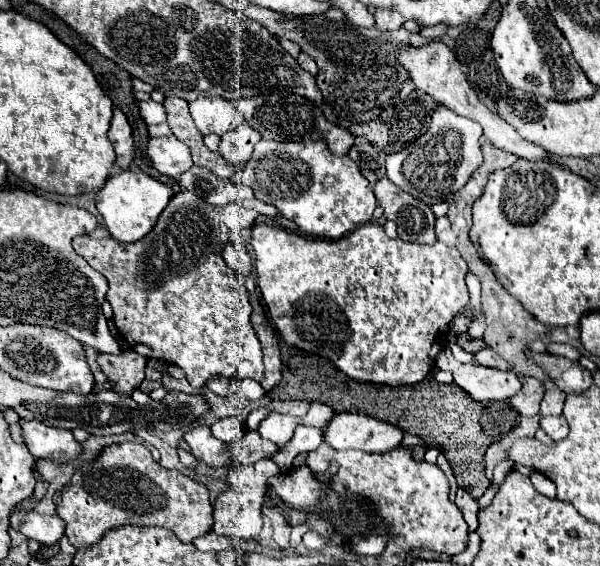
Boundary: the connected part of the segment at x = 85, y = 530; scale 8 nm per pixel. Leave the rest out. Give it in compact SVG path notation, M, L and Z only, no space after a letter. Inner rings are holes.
M139 442L105 446L95 460L75 470L71 482L55 492L53 502L67 524L65 536L75 548L95 544L107 530L125 524L169 528L183 542L193 542L213 528L207 488L177 470L163 468Z

